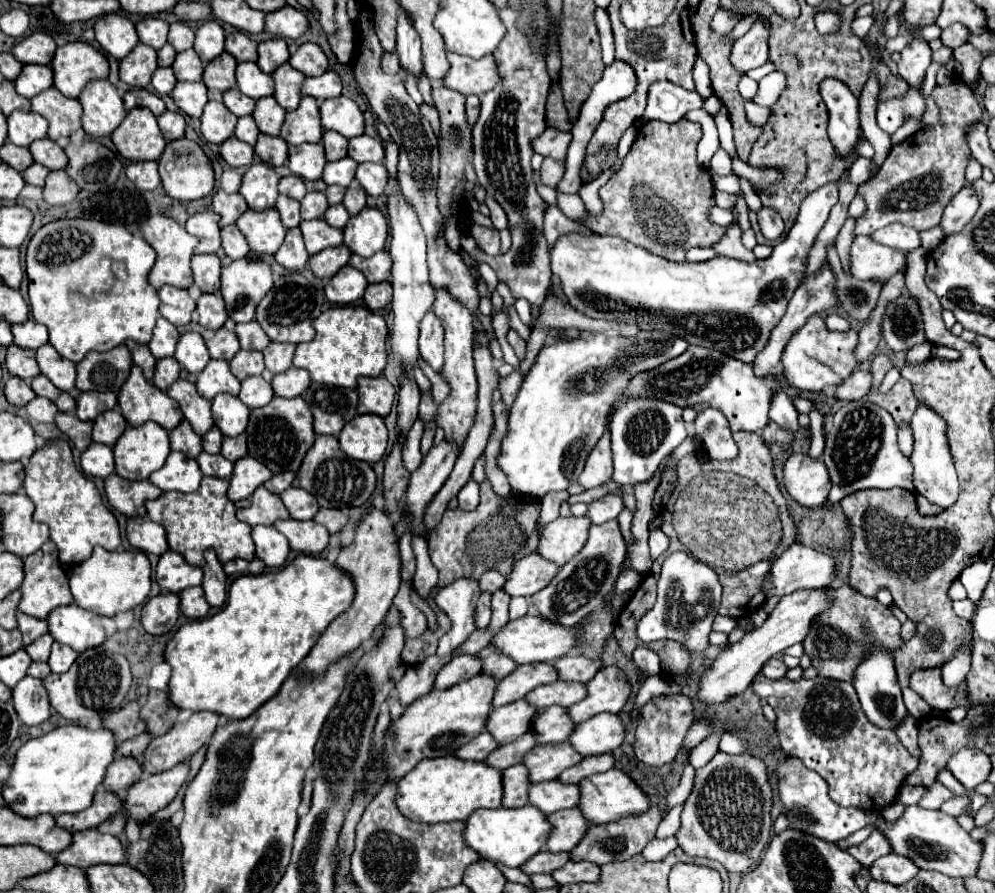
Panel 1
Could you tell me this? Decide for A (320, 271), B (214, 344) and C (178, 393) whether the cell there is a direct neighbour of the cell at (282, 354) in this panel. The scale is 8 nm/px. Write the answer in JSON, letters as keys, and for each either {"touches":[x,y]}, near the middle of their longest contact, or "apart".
{"A":"apart","B":"apart","C":"apart"}

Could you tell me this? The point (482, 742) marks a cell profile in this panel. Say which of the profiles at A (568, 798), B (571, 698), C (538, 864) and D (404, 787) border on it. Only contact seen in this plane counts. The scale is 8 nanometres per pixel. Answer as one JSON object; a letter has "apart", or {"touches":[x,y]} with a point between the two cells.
{"A":"apart","B":"apart","C":"apart","D":{"touches":[467,760]}}

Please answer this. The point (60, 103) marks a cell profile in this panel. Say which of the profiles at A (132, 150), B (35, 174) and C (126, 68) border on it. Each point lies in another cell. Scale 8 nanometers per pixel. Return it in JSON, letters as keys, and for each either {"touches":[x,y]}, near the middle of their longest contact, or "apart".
{"A":"apart","B":"apart","C":"apart"}

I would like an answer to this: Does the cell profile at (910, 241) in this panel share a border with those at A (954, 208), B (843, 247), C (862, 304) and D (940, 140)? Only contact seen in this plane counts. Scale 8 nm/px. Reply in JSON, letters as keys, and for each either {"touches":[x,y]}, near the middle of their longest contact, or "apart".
{"A":"apart","B":"apart","C":"apart","D":{"touches":[898,222]}}

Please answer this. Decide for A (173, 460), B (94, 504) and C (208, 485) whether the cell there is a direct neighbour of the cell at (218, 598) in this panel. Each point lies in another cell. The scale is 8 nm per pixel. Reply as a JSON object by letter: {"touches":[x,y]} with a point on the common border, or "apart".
{"A":"apart","B":"apart","C":{"touches":[215,553]}}

